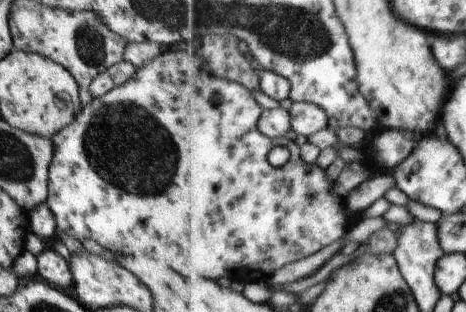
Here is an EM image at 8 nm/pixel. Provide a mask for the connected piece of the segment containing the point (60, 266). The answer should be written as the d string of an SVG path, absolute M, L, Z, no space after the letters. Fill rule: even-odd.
M43 249L36 259L39 278L59 288L67 288L73 284L69 263L57 251Z

